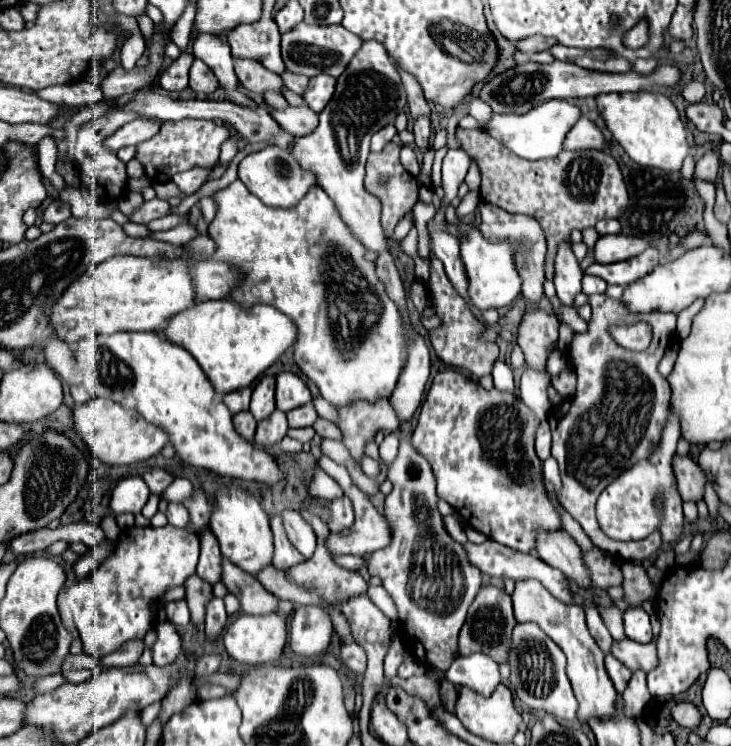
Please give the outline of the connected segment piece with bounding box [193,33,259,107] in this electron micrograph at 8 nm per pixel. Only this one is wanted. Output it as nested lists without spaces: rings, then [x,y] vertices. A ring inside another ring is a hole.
[[[201,33],[193,43],[193,55],[203,59],[213,69],[221,87],[227,93],[227,101],[241,105],[241,107],[259,107],[253,99],[249,99],[239,89],[239,79],[233,71],[233,57],[231,57],[231,51],[225,41],[215,39],[215,35]]]

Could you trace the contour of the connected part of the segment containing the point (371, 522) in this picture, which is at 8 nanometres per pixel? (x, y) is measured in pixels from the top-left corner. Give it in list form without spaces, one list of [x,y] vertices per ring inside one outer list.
[[[325,455],[319,457],[319,467],[321,467],[325,473],[329,473],[329,475],[341,485],[341,489],[351,497],[353,507],[355,507],[355,523],[353,523],[347,531],[341,531],[341,533],[337,533],[337,535],[329,535],[329,539],[327,539],[329,551],[331,551],[333,555],[351,553],[351,555],[359,555],[359,557],[369,557],[369,555],[375,553],[377,549],[387,547],[389,541],[391,541],[391,527],[389,527],[387,519],[385,519],[381,513],[377,513],[377,509],[373,507],[373,503],[369,501],[369,497],[365,497],[365,495],[353,485],[353,481],[351,481],[347,469],[341,467],[341,465],[337,465],[335,461],[331,461],[331,459],[325,457]]]

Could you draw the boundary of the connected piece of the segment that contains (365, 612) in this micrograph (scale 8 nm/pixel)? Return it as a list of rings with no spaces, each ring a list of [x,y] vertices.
[[[357,595],[357,597],[349,597],[347,601],[339,603],[341,613],[347,617],[353,637],[359,641],[359,645],[365,649],[367,653],[367,671],[363,675],[363,707],[369,707],[369,701],[375,697],[375,693],[381,691],[383,687],[383,657],[387,653],[389,647],[389,637],[391,637],[391,621],[381,613],[381,609],[377,609],[373,605],[373,601],[367,595]]]

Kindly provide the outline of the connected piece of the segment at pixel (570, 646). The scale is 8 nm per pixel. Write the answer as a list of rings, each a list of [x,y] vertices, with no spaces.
[[[517,581],[515,583],[515,593],[513,597],[513,607],[515,607],[515,619],[519,623],[525,621],[535,621],[539,627],[563,649],[567,655],[567,677],[573,685],[575,697],[579,701],[579,711],[577,717],[581,723],[587,723],[587,717],[591,715],[611,715],[613,703],[615,703],[615,687],[611,687],[611,679],[605,671],[603,657],[605,653],[599,649],[595,639],[591,637],[587,623],[585,623],[585,611],[581,605],[569,605],[559,599],[555,599],[539,581]]]

